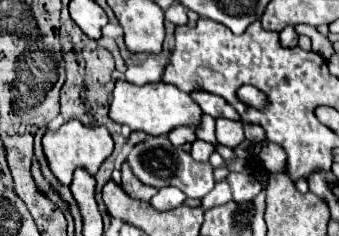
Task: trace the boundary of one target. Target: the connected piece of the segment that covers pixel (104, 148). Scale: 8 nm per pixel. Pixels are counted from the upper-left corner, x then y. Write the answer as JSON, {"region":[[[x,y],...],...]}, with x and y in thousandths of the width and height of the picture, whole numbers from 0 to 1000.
{"region":[[[206,508],[195,517],[177,551],[136,551],[130,585],[124,585],[124,627],[142,678],[142,712],[153,720],[153,737],[177,763],[177,780],[201,788],[212,771],[212,737],[224,712],[254,720],[265,746],[277,746],[295,712],[295,695],[330,653],[336,636],[336,602],[330,576],[319,568],[319,551],[307,534],[283,534],[283,542],[260,542],[230,508]]]}

